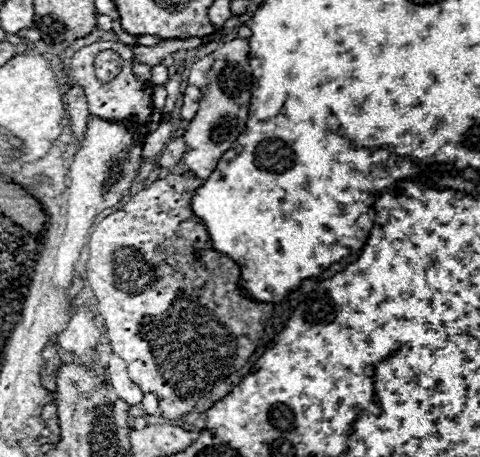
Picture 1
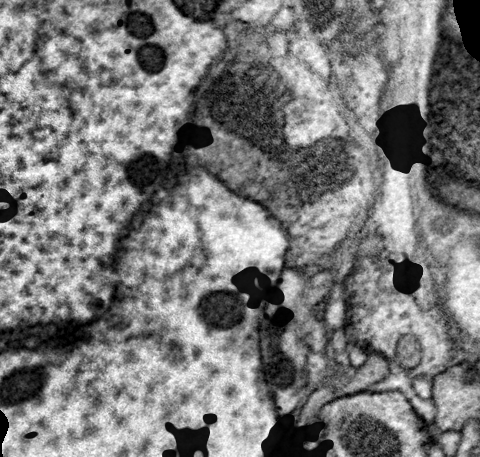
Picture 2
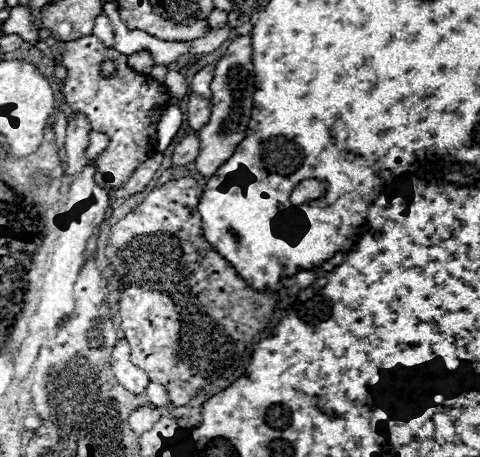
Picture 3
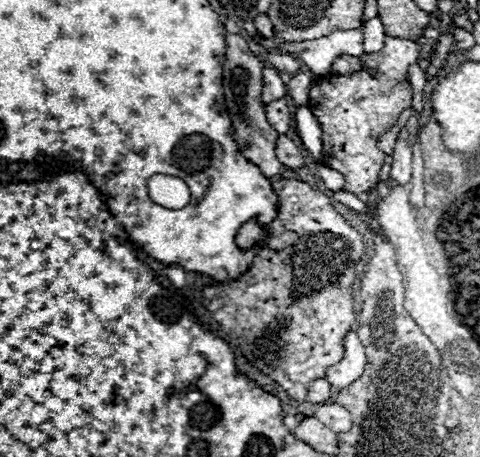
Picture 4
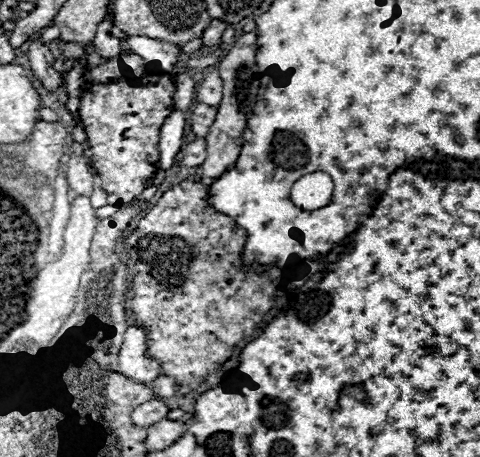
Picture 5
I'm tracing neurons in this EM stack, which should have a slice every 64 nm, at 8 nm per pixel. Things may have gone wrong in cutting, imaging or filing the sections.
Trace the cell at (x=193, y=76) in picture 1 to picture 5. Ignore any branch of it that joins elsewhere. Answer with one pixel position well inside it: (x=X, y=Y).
(x=209, y=92)

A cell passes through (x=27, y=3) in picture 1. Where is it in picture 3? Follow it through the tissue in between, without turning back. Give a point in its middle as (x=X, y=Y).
(x=20, y=23)

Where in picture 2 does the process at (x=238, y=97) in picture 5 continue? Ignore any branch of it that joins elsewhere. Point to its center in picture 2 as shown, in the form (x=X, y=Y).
(x=285, y=349)

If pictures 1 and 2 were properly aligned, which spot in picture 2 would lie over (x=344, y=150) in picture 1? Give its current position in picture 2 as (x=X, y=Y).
(x=158, y=332)

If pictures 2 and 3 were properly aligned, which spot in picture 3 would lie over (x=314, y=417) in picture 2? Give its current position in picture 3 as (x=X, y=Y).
(x=215, y=27)

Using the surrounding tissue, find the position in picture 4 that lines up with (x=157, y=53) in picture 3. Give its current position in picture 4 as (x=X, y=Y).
(x=322, y=53)

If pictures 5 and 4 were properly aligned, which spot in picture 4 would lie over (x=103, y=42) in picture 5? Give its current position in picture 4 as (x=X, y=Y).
(x=376, y=42)

